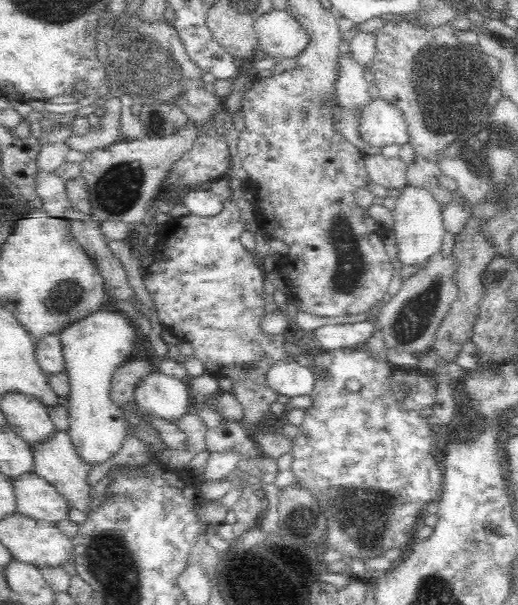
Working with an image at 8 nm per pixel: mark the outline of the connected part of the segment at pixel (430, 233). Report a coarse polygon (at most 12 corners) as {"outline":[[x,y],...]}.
{"outline":[[407,183],[391,213],[398,257],[424,264],[441,251],[442,208]]}

